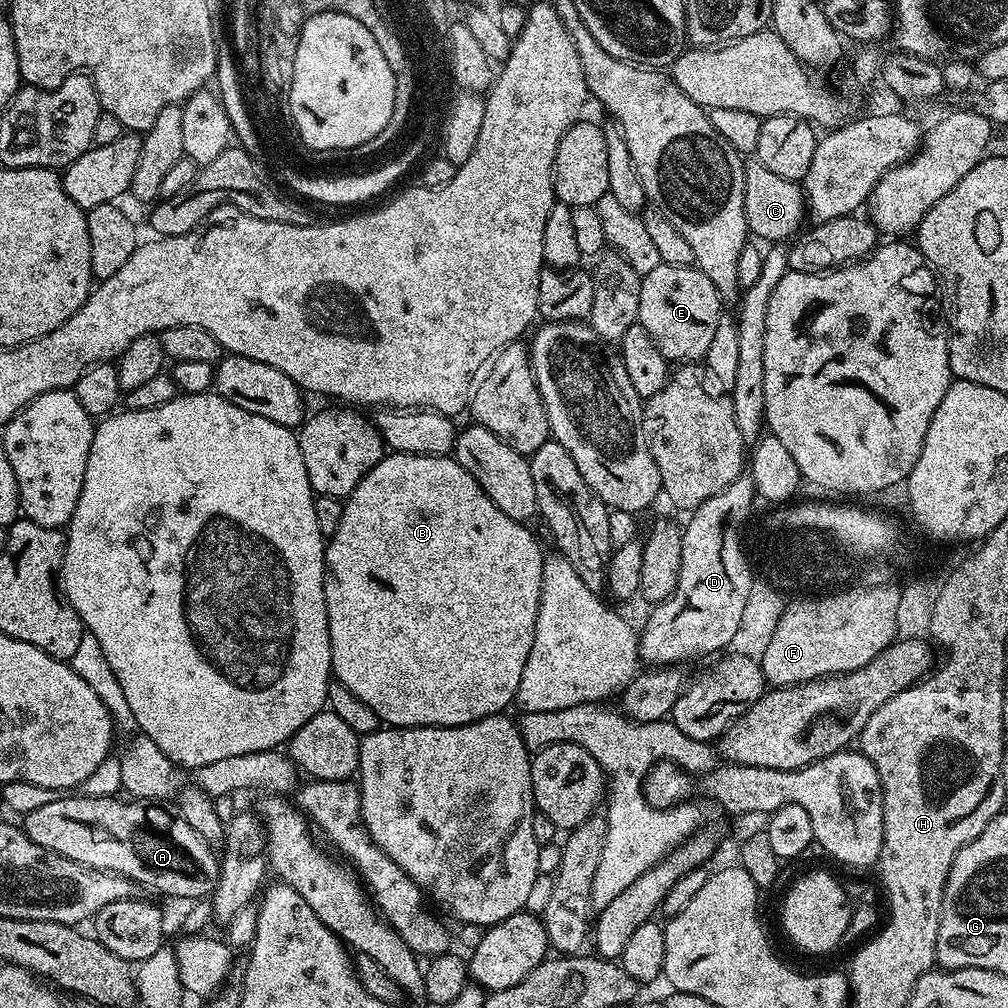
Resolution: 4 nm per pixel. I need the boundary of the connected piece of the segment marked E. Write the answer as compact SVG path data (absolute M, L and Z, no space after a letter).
M660 263L654 270L642 276L640 282L640 314L638 323L654 338L654 346L670 362L676 360L703 361L714 330L722 315L720 291L695 266L670 266Z

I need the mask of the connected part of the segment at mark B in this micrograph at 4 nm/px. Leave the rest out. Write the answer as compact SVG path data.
M405 452L385 455L344 500L342 522L338 522L338 530L334 530L324 549L324 593L333 677L346 686L350 694L358 694L358 698L378 714L381 722L394 728L457 728L503 713L507 709L504 707L515 701L518 682L522 682L522 669L526 666L526 658L530 658L530 646L534 646L534 626L540 609L546 552L540 549L528 527L527 523L506 518L506 514L490 502L482 486L478 486L451 455L415 456Z

